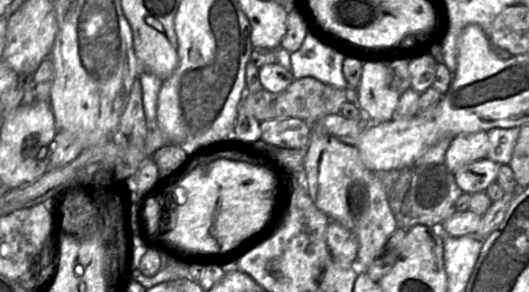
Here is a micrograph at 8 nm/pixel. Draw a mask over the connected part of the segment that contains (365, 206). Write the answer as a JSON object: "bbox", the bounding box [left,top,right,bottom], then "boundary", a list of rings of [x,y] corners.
{"bbox":[303,122,398,272],"boundary":[[[320,122],[309,124],[310,141],[303,167],[310,198],[330,221],[338,222],[355,234],[359,245],[355,266],[360,272],[366,272],[398,228],[398,221],[390,209],[382,182],[364,166],[357,148],[327,134]]]}

